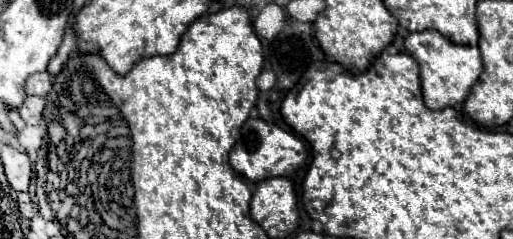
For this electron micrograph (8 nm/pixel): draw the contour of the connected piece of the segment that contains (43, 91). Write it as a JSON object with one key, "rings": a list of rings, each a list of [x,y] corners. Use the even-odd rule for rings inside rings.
{"rings":[[[47,71],[45,73],[33,73],[27,79],[25,91],[27,91],[27,95],[47,95],[51,91],[51,75]]]}

